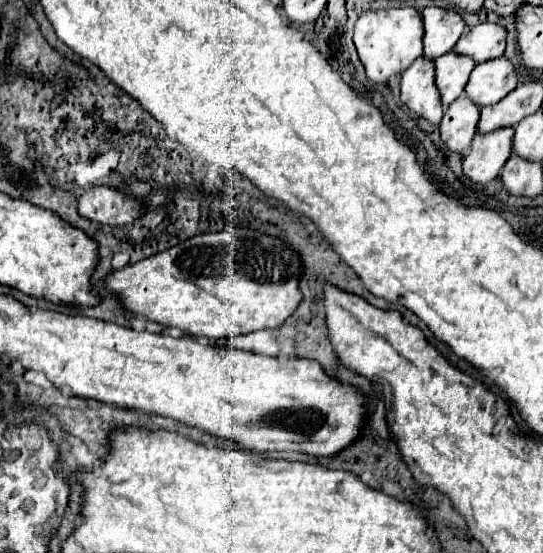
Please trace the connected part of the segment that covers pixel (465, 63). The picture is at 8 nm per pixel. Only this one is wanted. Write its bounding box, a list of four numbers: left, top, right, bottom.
[437,51,475,107]

